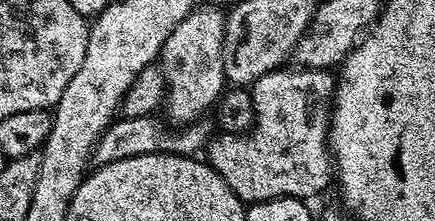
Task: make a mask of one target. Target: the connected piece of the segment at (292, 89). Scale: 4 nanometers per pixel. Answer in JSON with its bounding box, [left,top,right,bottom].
[206,67,336,205]

